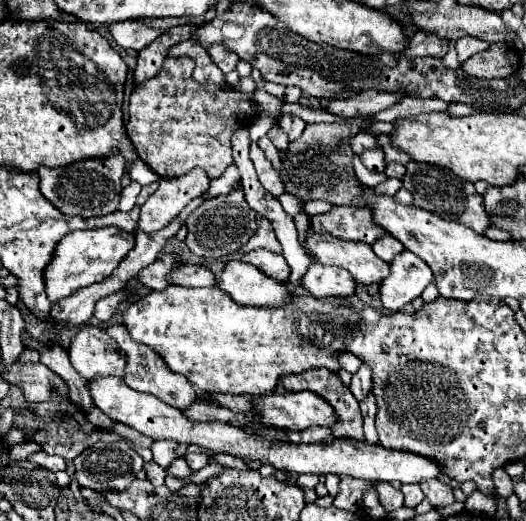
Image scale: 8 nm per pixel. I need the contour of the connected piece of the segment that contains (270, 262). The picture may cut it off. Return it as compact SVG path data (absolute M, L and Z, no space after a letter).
M255 249L255 251L249 251L241 257L245 263L251 263L255 265L257 269L261 269L267 277L273 277L275 281L279 283L287 283L287 277L289 277L289 265L285 261L283 255L277 255L277 253L271 253L267 249Z

